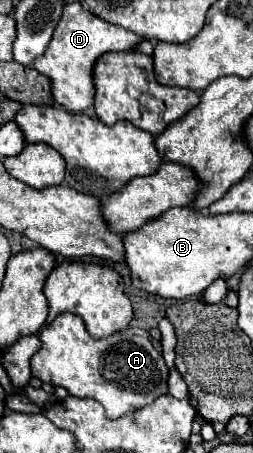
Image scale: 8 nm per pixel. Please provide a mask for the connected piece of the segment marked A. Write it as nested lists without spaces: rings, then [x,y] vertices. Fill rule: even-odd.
[[[59,316],[53,324],[45,326],[39,336],[43,346],[31,360],[33,376],[41,382],[67,388],[71,396],[101,402],[109,418],[133,414],[167,394],[169,368],[163,362],[159,342],[149,340],[133,328],[93,340],[79,316]]]

